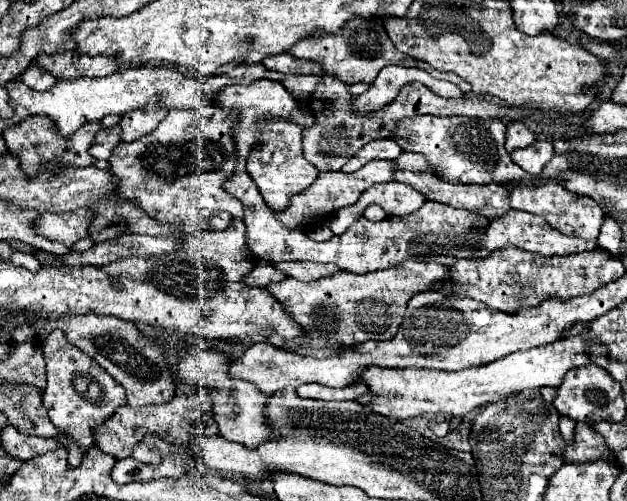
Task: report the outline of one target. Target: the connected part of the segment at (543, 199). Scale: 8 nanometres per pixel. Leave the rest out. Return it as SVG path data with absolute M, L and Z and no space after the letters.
M543 184L543 188L517 186L511 192L511 208L523 210L529 214L539 214L561 234L575 236L581 240L597 240L599 228L605 216L599 204L595 204L595 200L591 200L589 196L577 196L575 192L565 190L561 184Z

